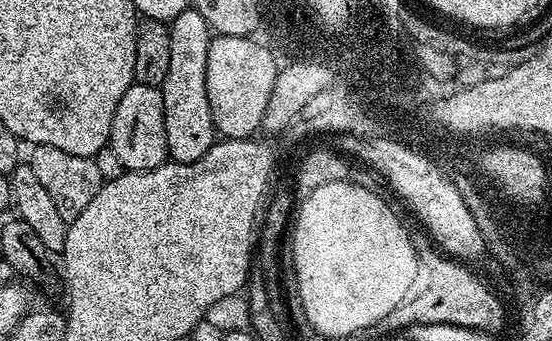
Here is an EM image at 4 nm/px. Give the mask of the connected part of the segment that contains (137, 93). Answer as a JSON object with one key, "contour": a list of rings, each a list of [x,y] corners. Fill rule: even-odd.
{"contour":[[[134,82],[129,89],[125,89],[125,97],[121,97],[121,105],[117,105],[117,113],[113,113],[109,145],[113,153],[121,157],[124,171],[152,171],[168,162],[165,105],[160,88]]]}

